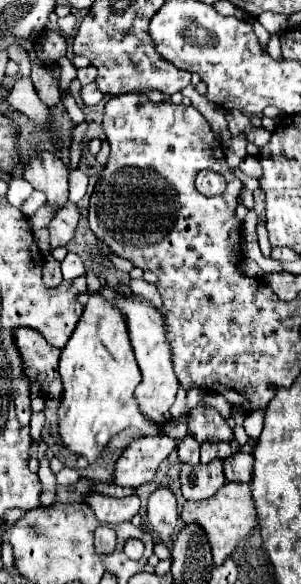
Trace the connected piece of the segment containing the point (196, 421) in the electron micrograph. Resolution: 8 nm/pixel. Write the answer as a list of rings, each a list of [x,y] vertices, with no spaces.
[[[203,404],[191,410],[191,416],[187,418],[187,428],[189,428],[189,434],[199,444],[209,440],[223,440],[223,442],[233,440],[233,430],[229,428],[229,424],[213,408]]]

